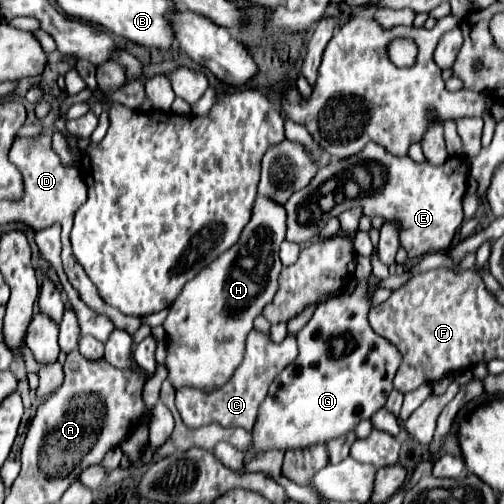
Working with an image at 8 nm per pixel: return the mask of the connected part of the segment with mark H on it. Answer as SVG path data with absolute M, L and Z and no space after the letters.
M258 196L250 224L242 230L238 244L202 268L202 272L186 282L182 292L174 298L162 326L168 338L168 380L176 390L190 386L202 392L212 392L232 378L242 362L244 340L252 330L254 318L262 314L264 306L270 304L278 292L278 276L282 270L278 250L284 232L284 206Z

